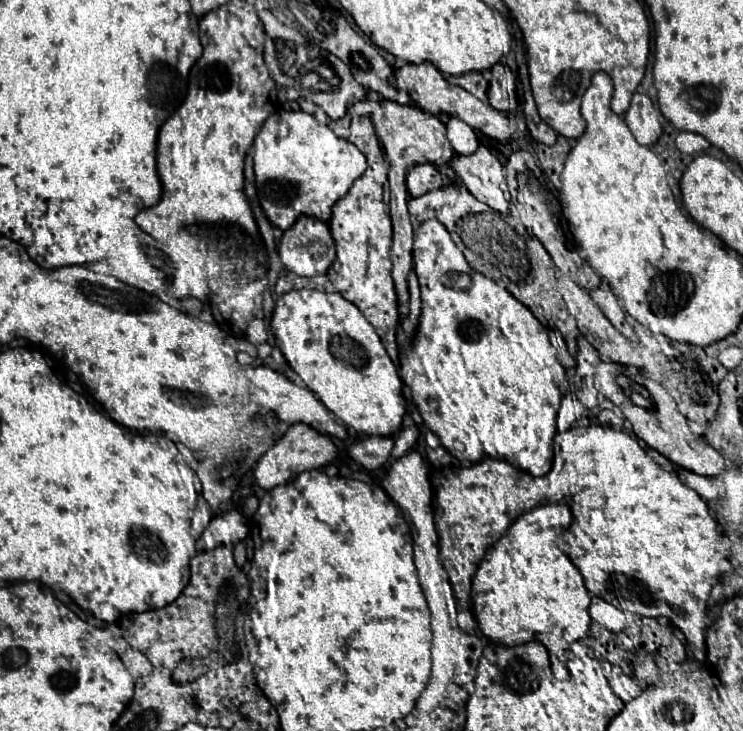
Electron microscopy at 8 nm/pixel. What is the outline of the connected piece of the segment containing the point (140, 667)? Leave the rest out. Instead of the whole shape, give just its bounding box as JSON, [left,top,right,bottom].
[122,648,152,678]

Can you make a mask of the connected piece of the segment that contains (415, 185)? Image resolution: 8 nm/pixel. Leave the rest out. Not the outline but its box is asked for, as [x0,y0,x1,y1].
[406,164,444,196]

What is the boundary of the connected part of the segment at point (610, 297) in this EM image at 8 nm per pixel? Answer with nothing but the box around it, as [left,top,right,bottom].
[590,288,636,340]

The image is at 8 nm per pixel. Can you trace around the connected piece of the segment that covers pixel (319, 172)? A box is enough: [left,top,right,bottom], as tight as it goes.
[254,110,366,230]

